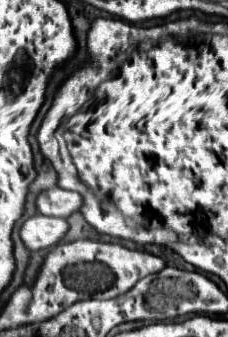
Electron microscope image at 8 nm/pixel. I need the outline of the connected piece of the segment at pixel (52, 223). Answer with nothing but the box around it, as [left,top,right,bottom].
[20,216,68,250]

